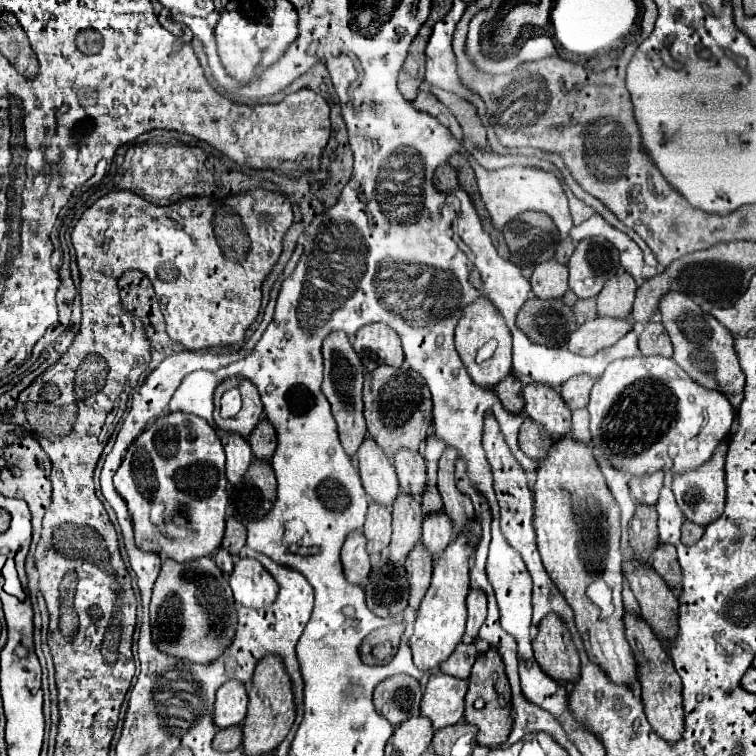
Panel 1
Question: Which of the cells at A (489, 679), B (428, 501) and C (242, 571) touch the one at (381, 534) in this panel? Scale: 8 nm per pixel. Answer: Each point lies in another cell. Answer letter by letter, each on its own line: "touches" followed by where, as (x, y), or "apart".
A: apart
B: apart
C: apart

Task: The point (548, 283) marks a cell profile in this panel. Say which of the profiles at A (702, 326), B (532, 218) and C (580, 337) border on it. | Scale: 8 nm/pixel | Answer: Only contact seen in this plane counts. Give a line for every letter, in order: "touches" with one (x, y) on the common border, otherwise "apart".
A: apart
B: touches (544, 261)
C: apart

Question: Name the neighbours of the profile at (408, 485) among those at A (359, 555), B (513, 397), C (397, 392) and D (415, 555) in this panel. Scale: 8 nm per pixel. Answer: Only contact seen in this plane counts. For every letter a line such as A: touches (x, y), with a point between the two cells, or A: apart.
A: apart
B: apart
C: touches (404, 448)
D: apart

